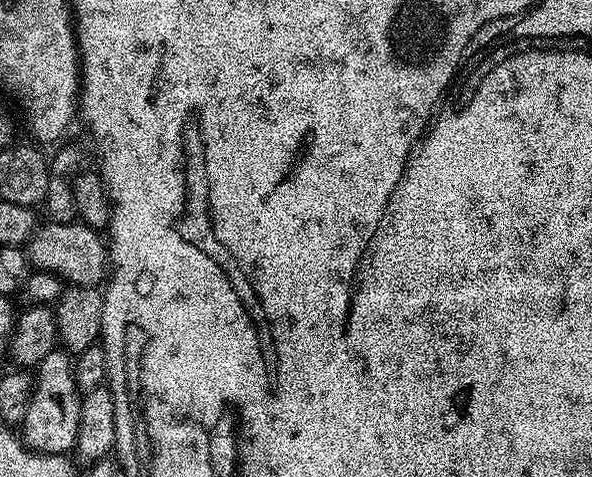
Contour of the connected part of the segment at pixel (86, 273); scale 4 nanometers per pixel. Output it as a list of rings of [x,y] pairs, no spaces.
[[[69,221],[63,225],[39,224],[28,242],[31,266],[43,273],[56,273],[70,285],[98,287],[108,277],[108,245],[103,234],[91,225]]]

